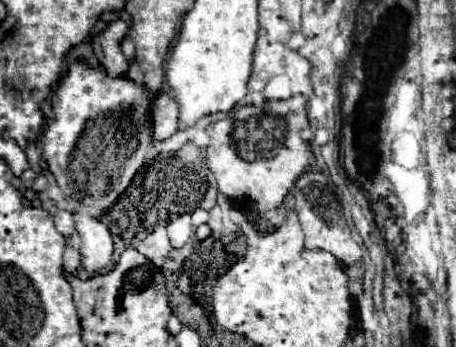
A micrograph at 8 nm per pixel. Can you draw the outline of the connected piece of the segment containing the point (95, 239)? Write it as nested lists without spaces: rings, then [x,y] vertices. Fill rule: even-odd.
[[[74,212],[76,230],[82,238],[82,268],[86,272],[98,272],[112,260],[112,234],[106,224],[94,220],[86,212]]]

